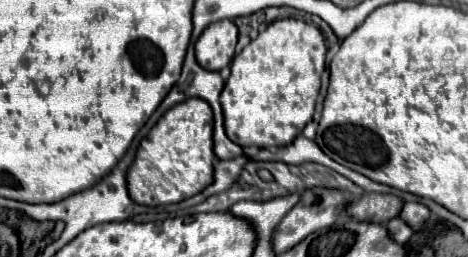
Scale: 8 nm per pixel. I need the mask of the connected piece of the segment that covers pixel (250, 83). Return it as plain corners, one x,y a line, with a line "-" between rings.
292,18
276,20
266,30
262,30
258,38
250,42
234,58
236,62
230,66
232,72
220,96
226,136
242,148
246,146
270,148
270,146
290,144
304,130
304,126
312,120
312,114
316,108
320,76
324,72
324,60
326,60
326,44
324,44
322,32
316,26
300,22
300,20
292,20

